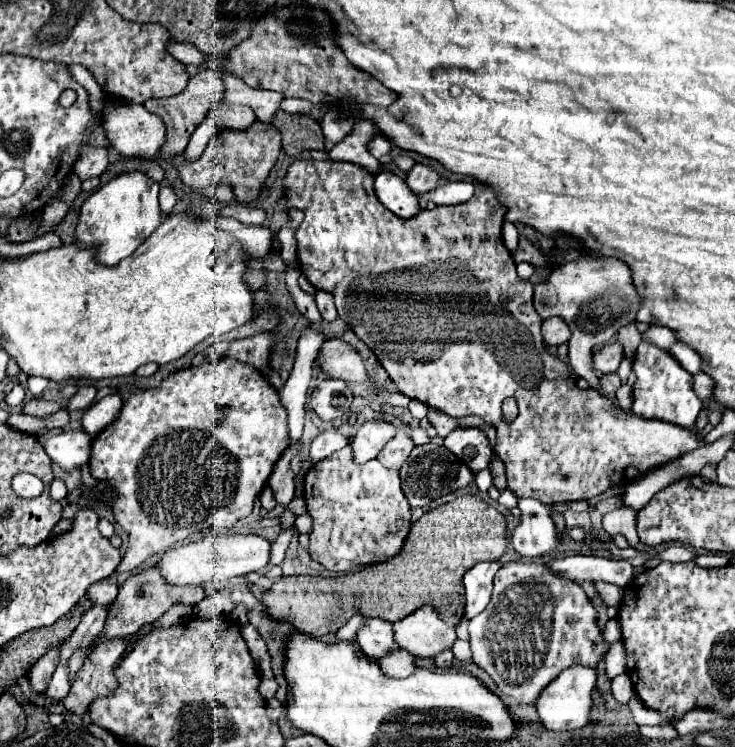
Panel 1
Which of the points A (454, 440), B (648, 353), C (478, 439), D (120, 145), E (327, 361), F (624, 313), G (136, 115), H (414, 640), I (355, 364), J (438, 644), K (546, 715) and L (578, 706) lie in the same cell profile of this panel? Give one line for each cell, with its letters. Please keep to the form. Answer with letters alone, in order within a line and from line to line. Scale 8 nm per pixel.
A C
B
D G
E I
F
H J
K L

